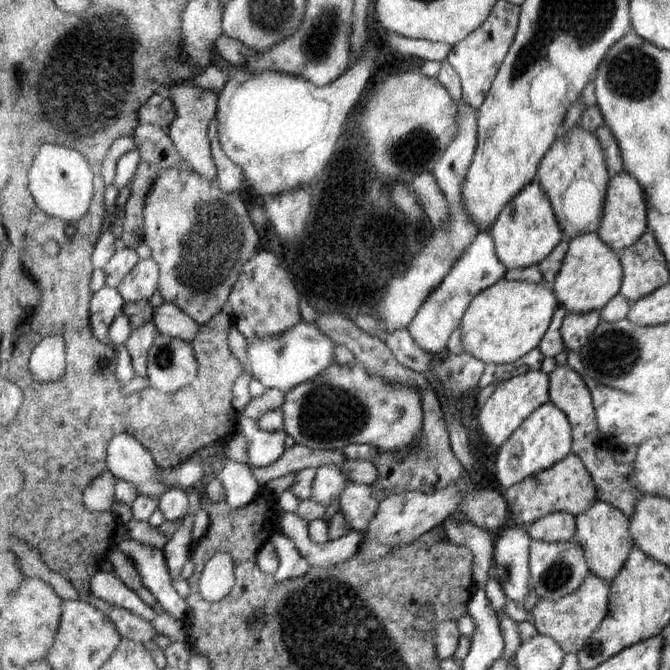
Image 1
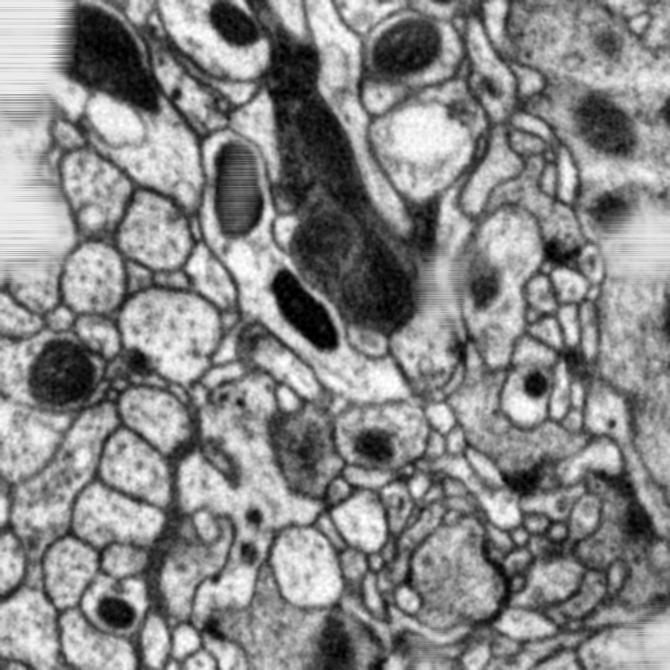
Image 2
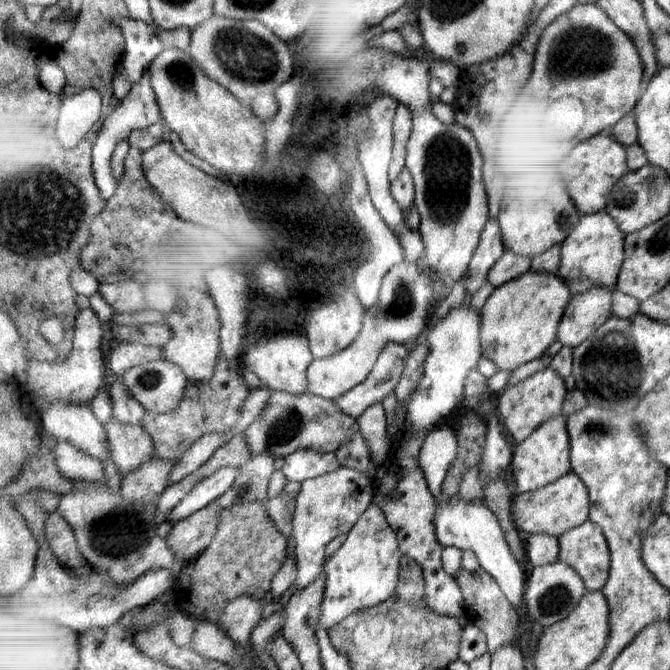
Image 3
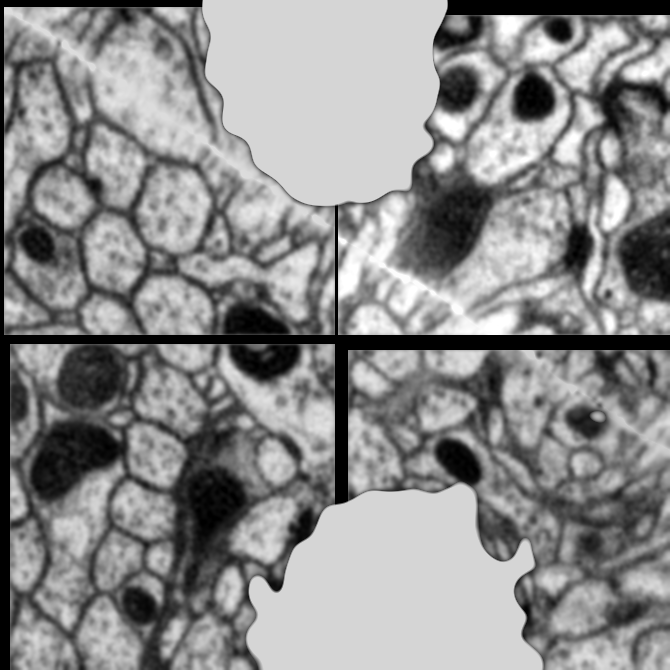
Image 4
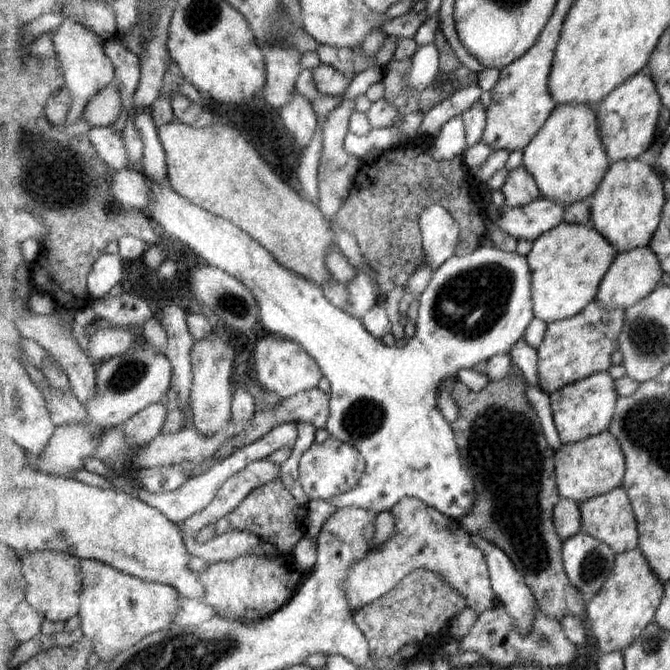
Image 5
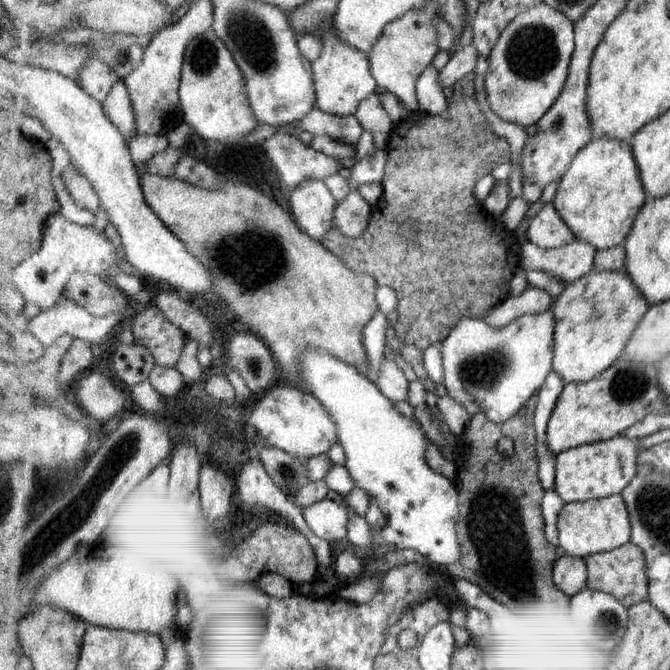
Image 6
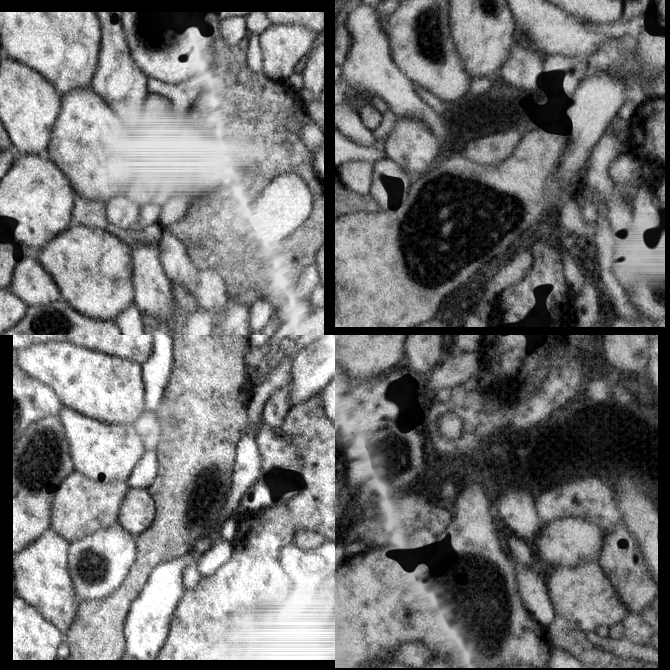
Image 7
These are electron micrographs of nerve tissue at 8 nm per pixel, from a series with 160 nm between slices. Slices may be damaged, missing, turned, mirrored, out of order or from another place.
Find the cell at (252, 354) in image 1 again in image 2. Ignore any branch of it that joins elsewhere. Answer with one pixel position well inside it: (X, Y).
(235, 216)

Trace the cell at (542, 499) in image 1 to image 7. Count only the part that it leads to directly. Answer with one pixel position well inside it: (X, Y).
(105, 453)

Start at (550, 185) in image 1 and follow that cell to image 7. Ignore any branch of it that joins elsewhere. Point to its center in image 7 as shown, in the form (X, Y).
(26, 104)

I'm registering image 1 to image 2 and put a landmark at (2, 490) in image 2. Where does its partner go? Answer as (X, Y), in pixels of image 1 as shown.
(663, 447)

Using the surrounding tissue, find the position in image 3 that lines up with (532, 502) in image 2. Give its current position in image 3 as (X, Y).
(150, 497)

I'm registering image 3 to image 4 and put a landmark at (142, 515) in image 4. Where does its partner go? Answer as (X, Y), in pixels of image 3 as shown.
(564, 501)

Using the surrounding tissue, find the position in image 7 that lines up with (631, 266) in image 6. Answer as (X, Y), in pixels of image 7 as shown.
(73, 233)

